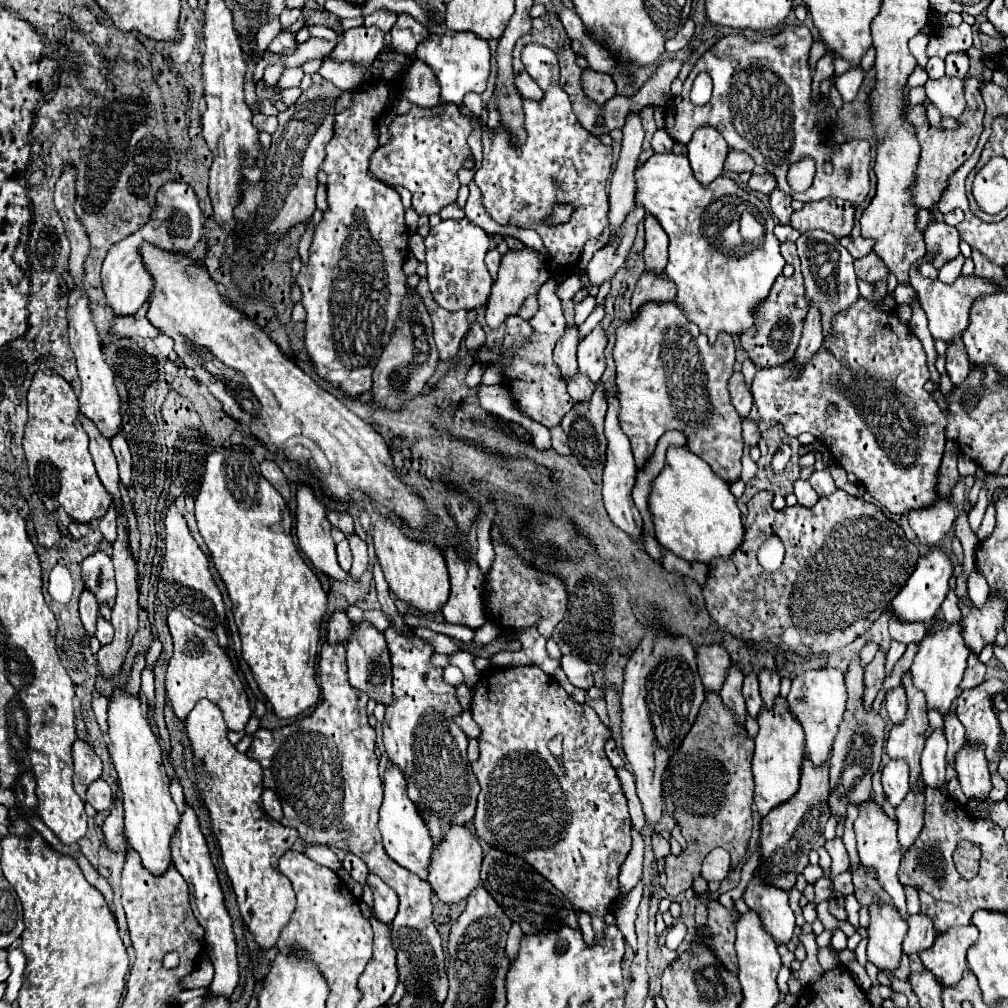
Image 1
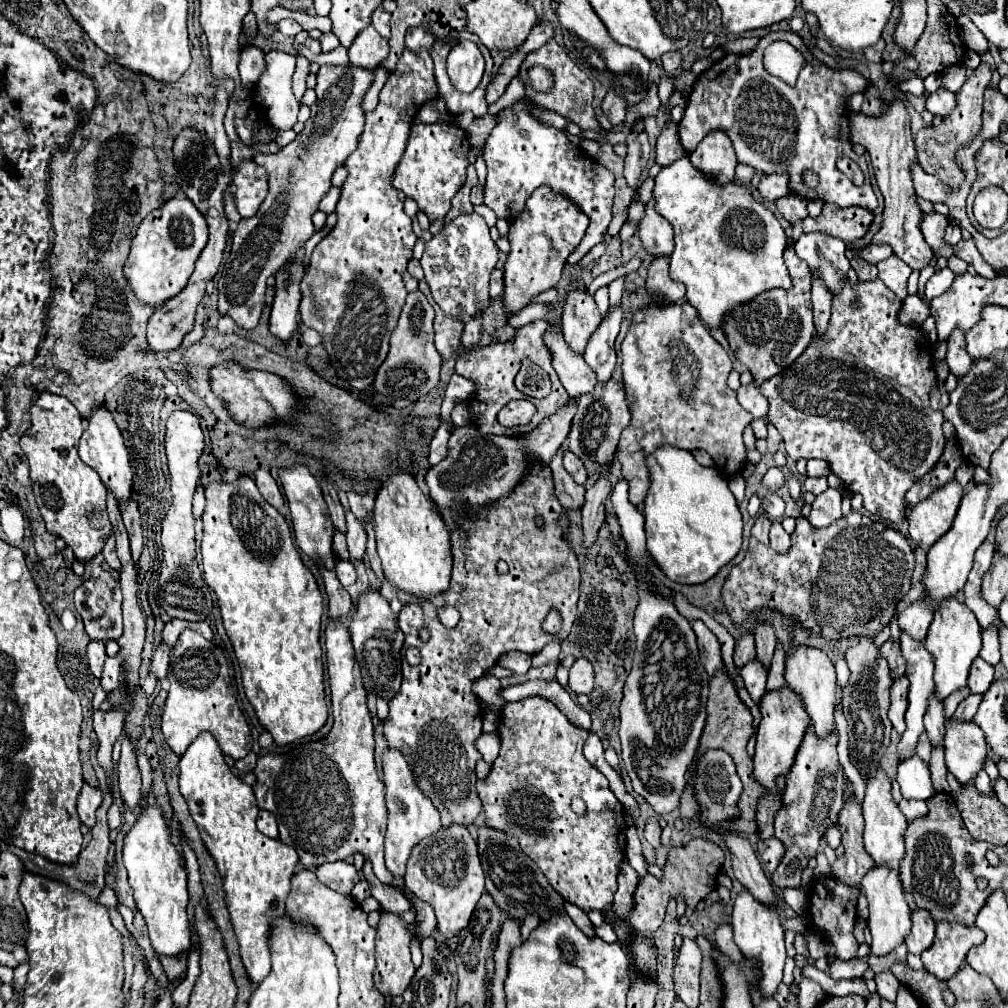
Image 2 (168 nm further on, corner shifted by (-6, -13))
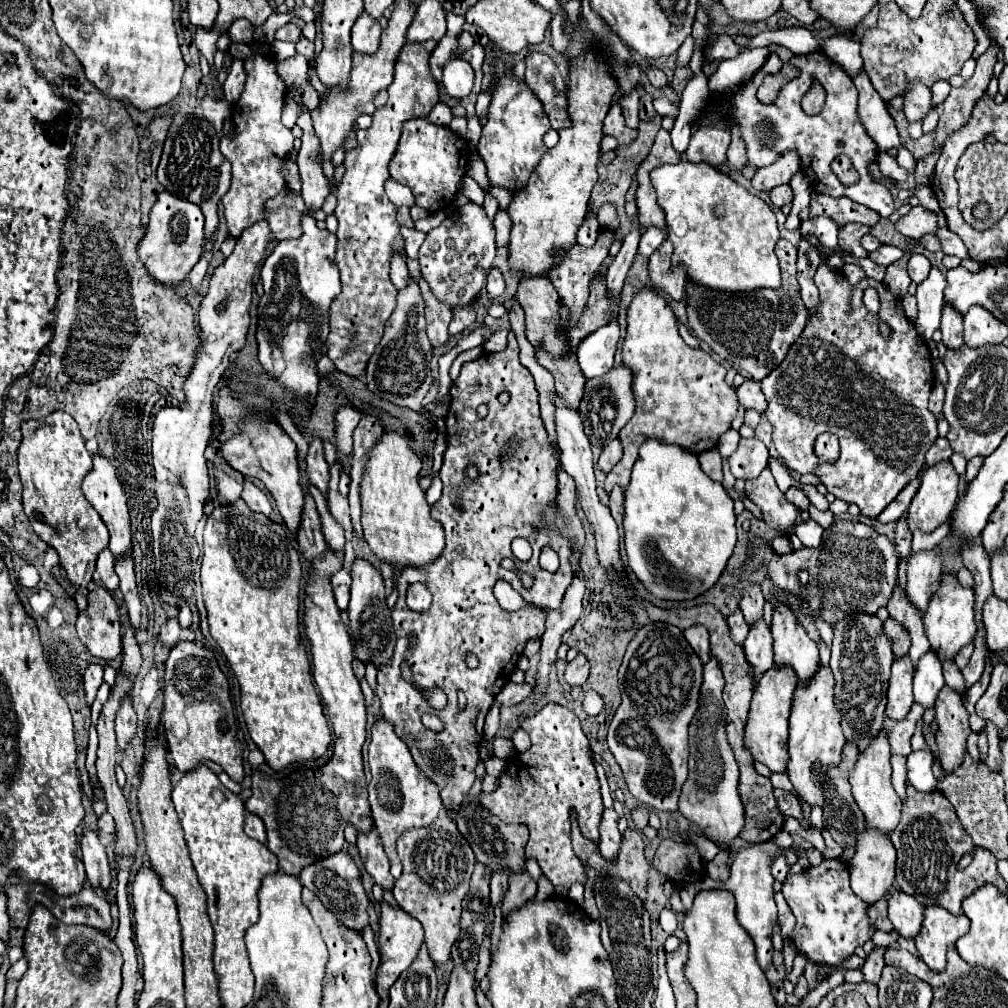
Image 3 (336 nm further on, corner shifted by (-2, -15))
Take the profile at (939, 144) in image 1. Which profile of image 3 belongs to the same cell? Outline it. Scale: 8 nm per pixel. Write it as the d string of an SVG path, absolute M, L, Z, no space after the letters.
M991 42L987 52L977 58L975 74L959 88L953 88L945 102L941 102L935 110L939 112L939 124L937 124L937 138L935 138L935 148L939 148L947 136L967 124L971 118L975 102L983 96L987 90L987 84L993 76L993 66L997 62L997 52L999 46Z

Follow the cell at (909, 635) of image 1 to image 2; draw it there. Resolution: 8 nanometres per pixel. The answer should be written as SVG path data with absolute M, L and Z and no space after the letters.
M919 598L917 602L911 604L911 608L905 608L903 612L899 612L899 628L903 632L907 632L907 636L915 638L917 642L923 642L929 630L933 618L933 610L929 606L927 600Z

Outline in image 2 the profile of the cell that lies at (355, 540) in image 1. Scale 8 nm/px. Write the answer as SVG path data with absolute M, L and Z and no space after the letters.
M347 512L345 516L347 516L347 544L349 544L351 560L363 560L367 534L365 534L363 526L357 522L357 518L351 512Z

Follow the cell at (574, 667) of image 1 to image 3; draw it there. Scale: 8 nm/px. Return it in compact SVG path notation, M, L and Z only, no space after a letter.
M577 654L575 660L571 660L567 664L567 670L565 670L565 680L573 686L573 684L579 684L583 686L589 678L589 662L583 654Z

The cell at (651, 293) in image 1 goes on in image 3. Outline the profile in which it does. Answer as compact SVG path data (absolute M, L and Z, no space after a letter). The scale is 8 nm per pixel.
M665 240L649 258L649 278L655 286L663 288L673 300L681 300L687 274L683 266L671 266L671 254L673 246L669 240Z

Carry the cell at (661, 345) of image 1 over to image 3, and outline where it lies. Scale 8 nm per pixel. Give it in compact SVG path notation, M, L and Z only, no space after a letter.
M649 288L637 292L629 304L623 364L633 370L637 408L633 418L619 432L625 454L611 474L607 474L607 494L615 484L623 490L627 488L631 468L637 460L637 450L647 438L661 438L667 444L677 444L699 454L715 448L719 436L731 428L731 420L737 414L737 394L725 382L727 370L707 352L693 350L683 342L667 300Z

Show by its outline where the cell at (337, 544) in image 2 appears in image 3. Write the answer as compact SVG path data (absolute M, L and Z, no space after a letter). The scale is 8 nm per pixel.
M311 488L311 494L313 494L315 502L317 502L317 510L319 510L319 516L321 516L321 526L323 526L323 536L325 536L329 548L343 550L343 546L345 546L343 526L331 516L331 510L327 508L325 496L317 488Z

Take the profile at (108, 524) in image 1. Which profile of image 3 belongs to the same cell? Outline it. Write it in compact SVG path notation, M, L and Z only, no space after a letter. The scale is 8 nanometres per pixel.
M105 550L103 554L99 554L99 558L97 558L97 576L99 576L99 582L101 582L109 592L117 590L119 578L117 578L117 574L115 574L115 570L113 570L113 556L111 556L109 550Z

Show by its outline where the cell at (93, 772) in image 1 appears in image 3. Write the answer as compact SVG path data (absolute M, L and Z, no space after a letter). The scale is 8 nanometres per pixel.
M91 830L83 832L81 852L83 852L85 872L87 872L87 884L93 890L103 888L107 892L111 886L111 864L109 864L103 844L99 842L97 834L93 834Z

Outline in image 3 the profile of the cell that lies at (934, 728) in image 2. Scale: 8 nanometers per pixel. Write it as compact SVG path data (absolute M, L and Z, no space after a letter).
M927 652L927 656L919 660L919 666L915 666L915 674L913 674L915 700L921 702L925 708L931 708L935 706L937 692L943 686L945 686L945 680L941 674L939 656L935 656L935 652Z

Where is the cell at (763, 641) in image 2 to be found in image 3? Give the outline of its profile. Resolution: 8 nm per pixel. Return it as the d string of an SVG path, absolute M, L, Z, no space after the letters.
M749 584L743 590L743 598L739 602L739 608L741 608L747 624L753 626L763 616L763 604L765 604L765 598L761 594L761 586L759 584Z

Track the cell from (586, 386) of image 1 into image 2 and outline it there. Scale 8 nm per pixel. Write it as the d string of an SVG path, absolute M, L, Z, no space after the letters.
M553 324L553 328L543 336L543 340L553 354L553 368L557 370L559 380L567 390L569 398L577 400L579 396L589 394L597 384L595 372L585 364L581 354L567 350L567 344L561 334L561 324Z

